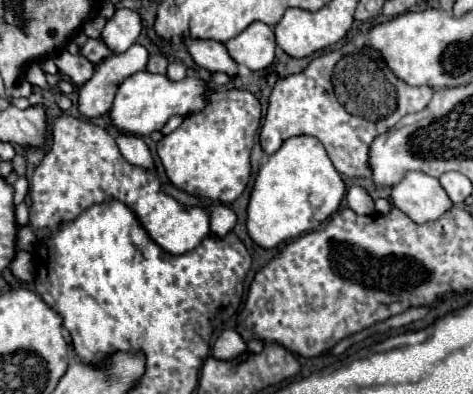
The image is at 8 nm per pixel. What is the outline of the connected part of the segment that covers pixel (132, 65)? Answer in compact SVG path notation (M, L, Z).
M131 45L125 53L107 57L95 67L93 77L79 87L77 109L87 119L97 119L111 109L115 91L123 79L137 71L145 71L149 53L141 45Z

